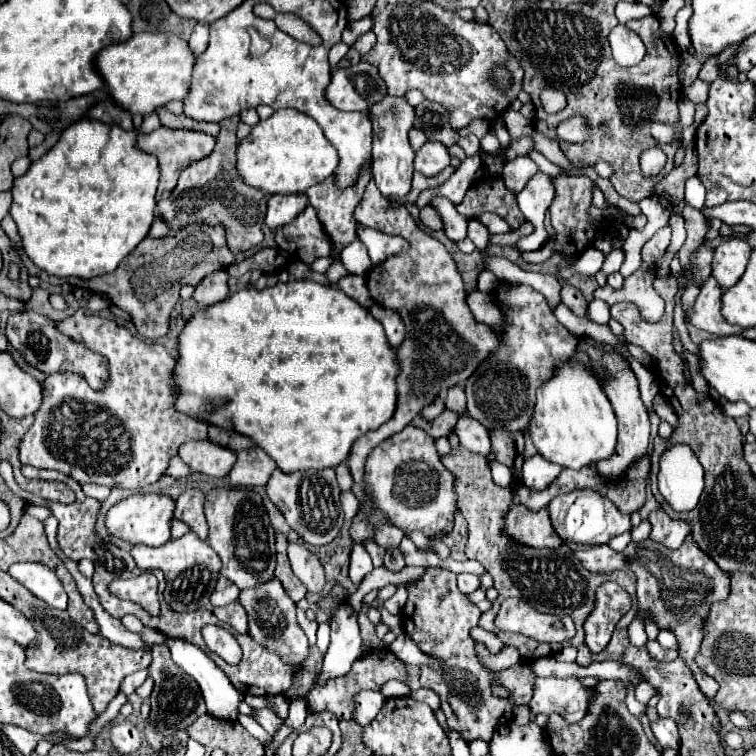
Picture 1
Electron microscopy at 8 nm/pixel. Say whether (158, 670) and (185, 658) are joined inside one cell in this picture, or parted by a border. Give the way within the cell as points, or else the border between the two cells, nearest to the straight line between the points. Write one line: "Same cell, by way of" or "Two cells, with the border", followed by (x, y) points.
Two cells, with the border (166, 643), (171, 652), (171, 659), (198, 683), (198, 688), (200, 688), (206, 703), (207, 714)

